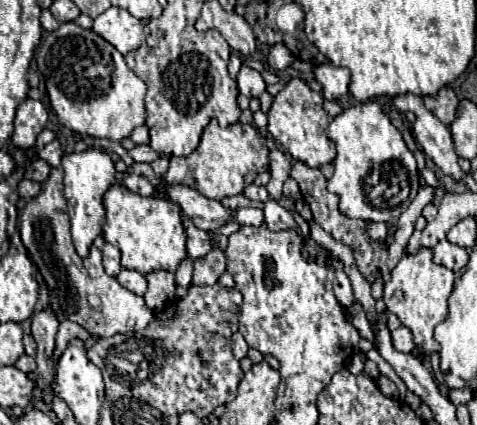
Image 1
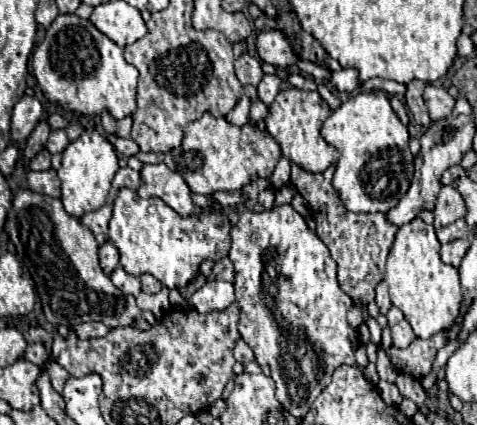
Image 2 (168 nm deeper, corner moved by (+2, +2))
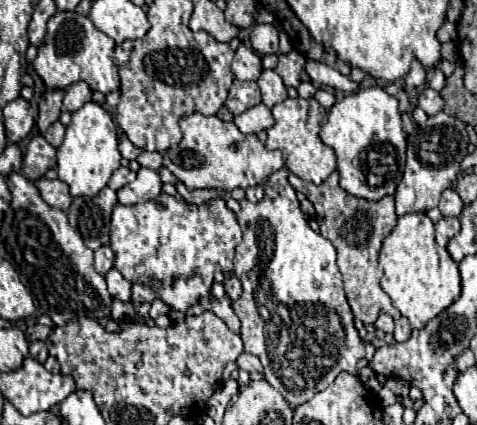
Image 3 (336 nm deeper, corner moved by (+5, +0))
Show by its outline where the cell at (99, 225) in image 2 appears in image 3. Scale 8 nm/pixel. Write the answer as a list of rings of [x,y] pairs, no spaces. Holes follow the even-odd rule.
[[[109,186],[95,196],[73,198],[73,204],[67,210],[69,224],[83,236],[91,250],[109,244],[109,222],[115,204],[117,194]]]

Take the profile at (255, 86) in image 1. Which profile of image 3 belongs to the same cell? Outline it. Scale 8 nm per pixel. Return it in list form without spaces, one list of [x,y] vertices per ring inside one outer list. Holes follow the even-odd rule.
[[[241,44],[235,50],[235,58],[233,58],[231,70],[233,70],[237,80],[257,80],[261,70],[263,70],[261,56],[255,50],[251,50],[251,48]]]

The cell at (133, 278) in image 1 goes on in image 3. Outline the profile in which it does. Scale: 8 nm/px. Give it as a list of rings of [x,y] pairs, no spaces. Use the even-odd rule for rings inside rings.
[[[111,268],[111,272],[107,272],[105,276],[107,280],[107,288],[109,288],[109,294],[117,300],[123,300],[127,302],[131,298],[131,282],[127,282],[121,272],[117,272],[115,268]]]

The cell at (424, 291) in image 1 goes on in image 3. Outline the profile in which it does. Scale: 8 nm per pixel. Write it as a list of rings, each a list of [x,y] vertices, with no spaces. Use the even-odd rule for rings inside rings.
[[[411,212],[399,218],[397,226],[381,246],[379,264],[383,266],[381,288],[391,298],[393,306],[409,318],[411,328],[423,328],[461,294],[457,262],[451,260],[445,248],[437,246],[433,238],[433,222],[425,212]]]

